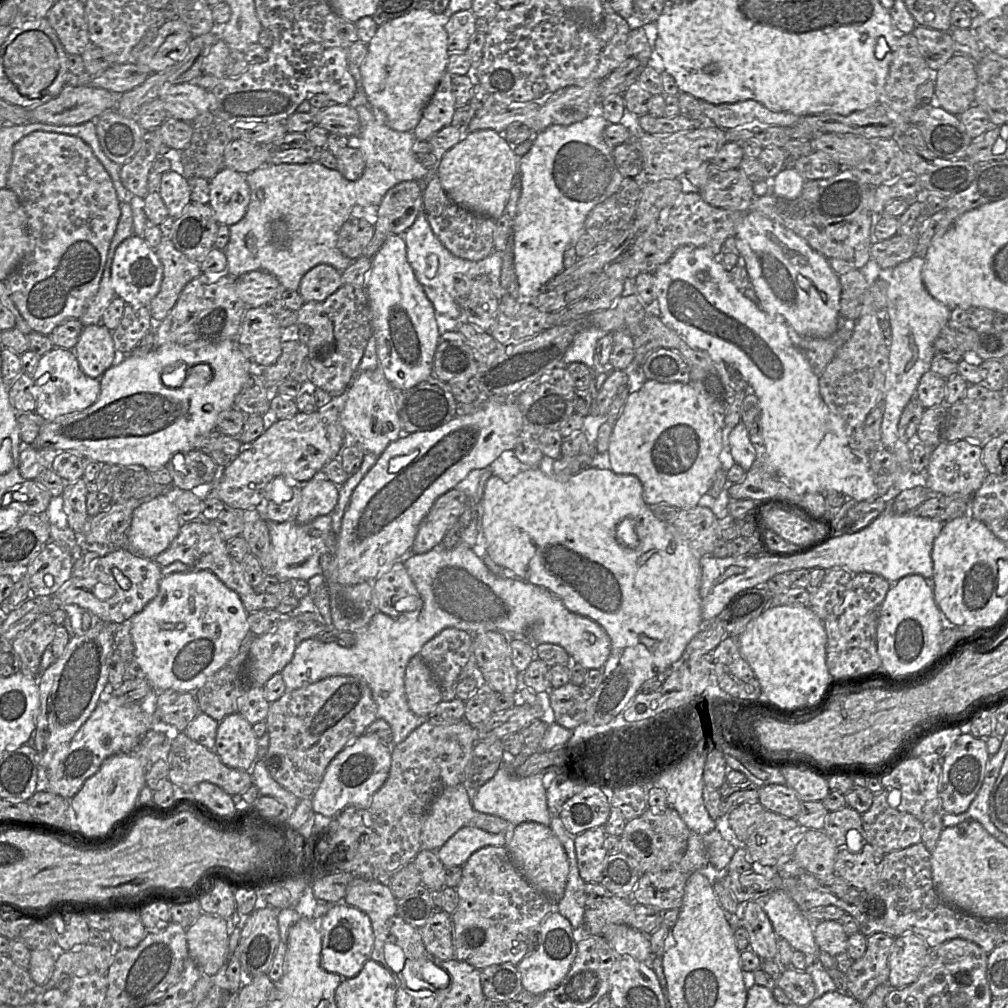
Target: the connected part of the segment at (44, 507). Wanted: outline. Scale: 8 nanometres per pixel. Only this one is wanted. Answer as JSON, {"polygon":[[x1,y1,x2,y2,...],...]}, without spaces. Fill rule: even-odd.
{"polygon":[[25,480,9,489,2,499,2,505,8,506,14,500,24,503,25,513,45,514,52,507,51,494,35,480]]}

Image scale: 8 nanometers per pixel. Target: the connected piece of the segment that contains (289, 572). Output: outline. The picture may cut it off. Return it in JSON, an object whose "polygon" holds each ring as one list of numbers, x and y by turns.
{"polygon":[[321,515,307,524,299,524,294,519,282,523,268,522,272,546,273,565,265,570,279,580,305,580,321,573,320,555,325,550,326,538,331,531,331,516]]}

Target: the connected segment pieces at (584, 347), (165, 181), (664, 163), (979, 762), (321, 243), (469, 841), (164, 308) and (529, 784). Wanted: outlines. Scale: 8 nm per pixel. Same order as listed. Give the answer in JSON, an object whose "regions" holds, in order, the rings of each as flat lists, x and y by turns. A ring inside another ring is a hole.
{"regions":[[[589,327,578,333,563,358,562,365,567,366,574,362,585,364,593,372,593,379,605,372,605,367,600,365,595,358,595,348,598,340,607,333,597,327]],[[173,170,162,174,158,193,167,208,168,216,173,219,179,218,191,201,188,179]],[[626,108,620,124,629,129,631,137,628,142,633,143,641,153,642,172,651,175,647,177,648,182,685,176,689,170,699,167,704,162,710,162,727,143,725,130,714,125,703,124,693,130,670,135,652,135,643,130,639,118,638,114,630,112]],[[970,733,960,735,941,761,940,802,943,813,958,815,968,810,982,786,989,758,986,739,976,738]],[[371,105,355,107,360,120,360,132,355,138,348,138,347,146,357,146,365,158,365,170,360,179,347,180,337,169,329,169,319,162,266,164,245,175,250,188,250,202,243,218,229,226,229,241,224,250,226,272,238,277,255,270,266,271,277,278,285,290,298,290,302,277,319,264,333,266,340,273,353,260,345,256,337,247,338,233,341,226,350,218,356,205,365,209,377,209,388,190,403,181,419,181,424,192,429,180,436,171,424,167,415,157,412,147,417,140,410,131,397,131,386,123,385,115],[274,222,285,222,285,240,275,239]],[[464,826,457,830,437,851,445,867,463,866,475,851,485,846,506,846,508,832,494,834,483,829]],[[164,238,154,250,162,264,163,277,158,293,147,307,154,323,159,323,175,305,185,285,202,271,199,261,191,260,178,251,170,238]],[[506,754,506,761,498,768,493,777,476,790,471,790,472,807,483,810,486,814,501,817,512,825,537,822,549,826,552,816,547,807,546,787,542,778,544,773,518,777,511,770,510,761,511,757]]]}

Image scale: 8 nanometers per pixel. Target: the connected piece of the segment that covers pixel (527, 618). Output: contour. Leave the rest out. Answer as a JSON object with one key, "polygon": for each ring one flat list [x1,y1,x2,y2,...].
{"polygon":[[460,542,452,549,441,545,432,550,414,554,407,558,403,565,414,582,422,599,422,607,398,618,376,612,369,623,354,633,355,643,346,648,336,641,323,643,317,638,299,642,291,661,281,671,286,692,299,689,322,679,348,675,357,676,366,681,376,703,377,717,387,721,392,729,392,745,402,742,414,729,427,721,427,716,413,713,405,693,405,669,410,659,420,653,423,645,445,628,457,628,472,636,487,631,497,631,506,635,509,640,514,637,529,639,533,645,552,643,563,647,571,657,587,670,602,669,611,653,611,641,607,633,597,623,581,615,570,612,561,601,547,589,530,584,517,578,500,577,493,574,473,549]]}

